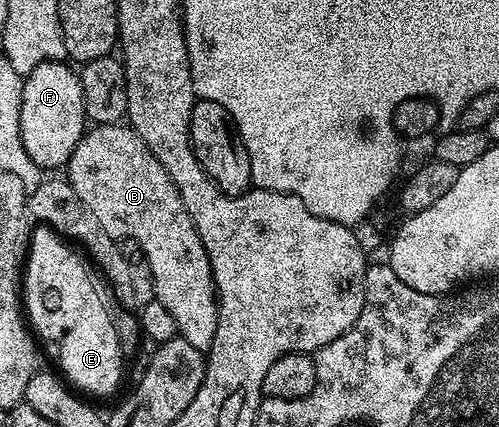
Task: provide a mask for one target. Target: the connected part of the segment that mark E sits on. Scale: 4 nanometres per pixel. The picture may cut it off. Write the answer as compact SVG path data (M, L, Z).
M49 227L31 232L24 266L24 309L33 332L43 342L51 341L58 348L65 380L83 394L106 397L116 392L122 381L124 358L116 339L116 327L112 327L112 319L104 311L103 294L98 293L90 278L91 266L77 248L69 247L74 248Z

